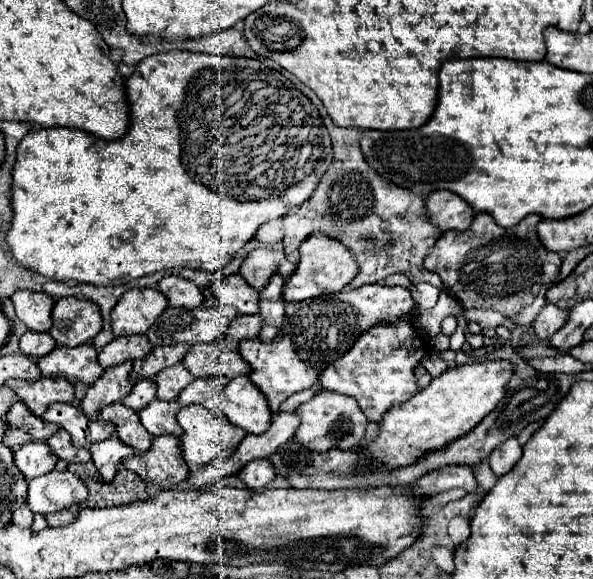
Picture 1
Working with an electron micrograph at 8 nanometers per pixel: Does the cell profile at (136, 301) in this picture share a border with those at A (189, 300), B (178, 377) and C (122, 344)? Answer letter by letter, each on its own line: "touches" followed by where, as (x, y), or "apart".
A: touches (163, 295)
B: apart
C: touches (131, 334)

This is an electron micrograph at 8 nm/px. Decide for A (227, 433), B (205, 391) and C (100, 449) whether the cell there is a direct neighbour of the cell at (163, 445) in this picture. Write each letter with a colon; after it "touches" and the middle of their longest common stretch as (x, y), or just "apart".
A: touches (181, 451)
B: apart
C: touches (126, 458)

